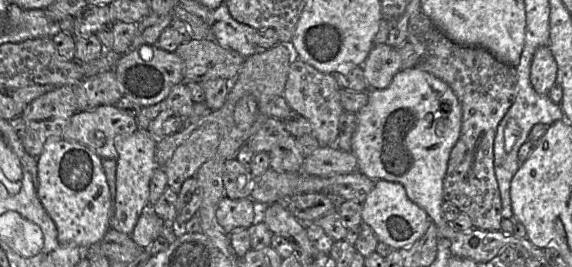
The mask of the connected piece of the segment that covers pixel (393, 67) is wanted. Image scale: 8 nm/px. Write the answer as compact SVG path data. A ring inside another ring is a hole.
M388 44L373 46L362 68L368 88L383 90L401 70L401 56L397 48Z

